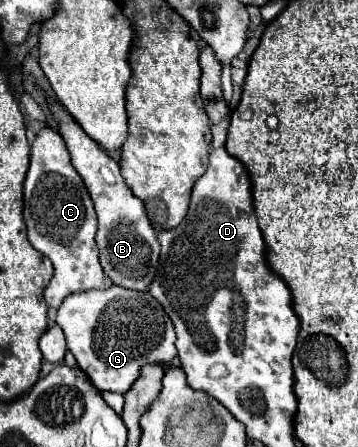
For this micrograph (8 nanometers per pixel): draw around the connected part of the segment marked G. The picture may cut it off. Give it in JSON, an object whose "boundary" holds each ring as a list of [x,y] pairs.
{"boundary":[[[112,285],[106,291],[84,291],[64,299],[56,323],[66,335],[68,349],[90,383],[100,391],[126,393],[136,383],[146,363],[170,367],[176,357],[176,333],[162,305],[148,291]]]}

